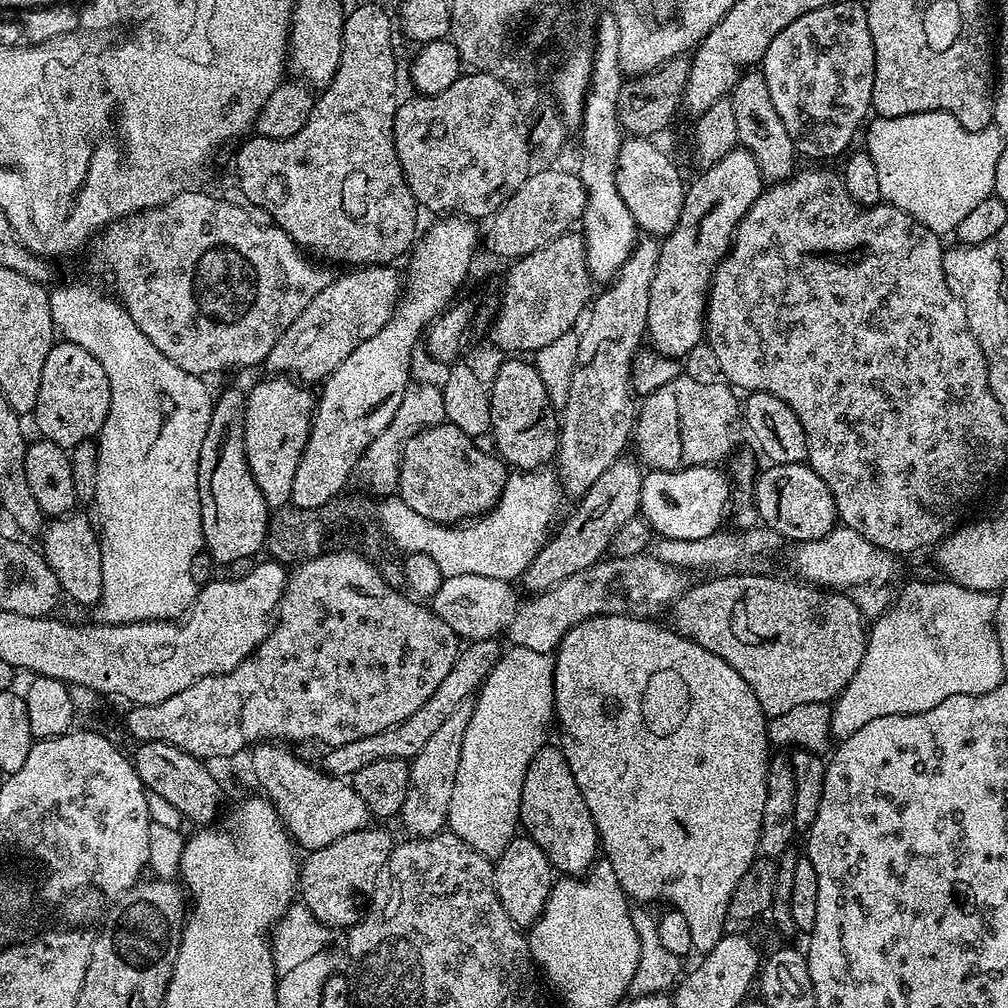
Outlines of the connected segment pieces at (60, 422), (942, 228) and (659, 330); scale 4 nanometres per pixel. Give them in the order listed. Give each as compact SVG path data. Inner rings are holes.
M61 339L53 343L52 352L46 354L46 363L42 366L42 386L38 386L38 402L36 403L35 416L37 430L43 439L56 443L62 449L73 450L79 444L84 444L88 439L101 435L106 414L112 411L112 380L106 378L104 364L98 362L88 348L83 348L70 340Z
M919 112L898 118L882 116L873 119L867 128L866 150L878 170L878 186L882 186L883 199L922 222L922 226L931 232L955 233L958 222L962 222L962 218L966 218L966 214L970 214L978 202L993 195L994 170L998 170L998 158L1002 158L1002 150L1006 147L1005 137L996 127L971 132L963 128L949 112Z
M737 146L731 148L726 154L726 158L722 158L709 168L703 169L699 173L700 177L696 181L687 185L684 193L684 201L682 202L682 210L678 214L678 226L674 226L674 230L668 236L663 237L660 253L658 254L658 270L654 270L654 282L650 282L650 314L648 315L648 330L646 333L647 339L652 344L651 347L657 352L661 352L663 356L671 356L673 358L681 358L687 352L692 352L696 347L701 347L702 341L705 339L704 335L704 311L708 309L708 290L712 282L712 275L716 272L718 267L732 250L732 239L736 236L736 227L739 226L740 220L746 218L746 214L750 210L750 206L754 206L754 202L760 197L761 192L766 187L766 181L763 175L758 170L758 162L754 162L754 158L747 151L747 149Z

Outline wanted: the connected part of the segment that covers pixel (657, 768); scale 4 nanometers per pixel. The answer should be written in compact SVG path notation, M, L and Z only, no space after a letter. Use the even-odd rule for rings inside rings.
M595 616L589 620L582 621L578 626L574 626L568 631L562 638L560 647L554 653L556 661L556 669L554 670L554 702L556 703L554 720L558 728L560 724L559 747L564 749L566 762L570 762L570 770L574 774L574 782L578 782L578 790L582 790L582 798L586 798L586 806L590 806L590 818L594 818L599 847L610 862L610 866L622 886L624 895L632 902L636 902L636 900L664 899L665 905L677 908L679 912L686 914L686 923L690 926L690 934L692 935L695 951L697 953L700 952L700 954L707 954L712 952L714 946L718 946L718 942L726 935L724 923L729 923L730 920L728 907L730 906L730 898L734 894L734 886L738 886L738 882L742 882L742 874L746 874L746 870L750 870L750 866L758 859L760 831L762 830L762 810L766 806L766 778L768 777L768 762L770 759L770 751L768 752L768 749L770 749L768 720L765 717L762 706L758 702L758 698L754 694L754 690L750 690L750 686L742 678L742 674L738 674L738 670L734 670L734 666L722 662L722 658L718 658L718 654L710 654L710 650L698 646L698 642L687 640L686 637L681 636L679 632L671 627L659 628L654 621L655 619L641 618L639 616Z

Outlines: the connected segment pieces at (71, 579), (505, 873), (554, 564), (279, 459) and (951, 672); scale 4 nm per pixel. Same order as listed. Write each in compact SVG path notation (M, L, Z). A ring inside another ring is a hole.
M76 515L57 516L47 521L42 532L42 551L50 570L54 570L58 578L61 593L76 604L95 605L104 589L104 549L97 525Z
M518 834L494 860L494 886L506 914L517 928L527 930L540 917L552 892L554 869L542 850L526 834Z
M626 456L615 460L609 469L602 472L601 477L590 486L590 490L578 501L578 508L568 516L568 521L553 531L538 550L530 566L524 571L523 591L528 594L549 592L558 582L570 578L570 574L580 572L605 559L604 552L613 547L618 530L626 526L626 522L637 519L641 502L641 482L644 474L641 467Z
M268 378L256 384L247 393L246 414L244 415L244 449L248 465L252 471L254 482L258 482L258 490L262 490L262 498L266 498L269 509L283 508L292 499L294 490L294 470L298 470L298 462L304 453L308 435L312 429L314 396L307 392L295 379Z
M916 580L906 585L897 594L896 601L873 624L871 621L860 669L831 707L832 736L837 741L854 734L854 730L862 730L862 726L874 722L874 718L918 714L951 696L986 694L1005 683L1006 670L1002 666L1002 650L996 633L997 597L991 592L958 586L951 580L937 580L937 584L930 580Z

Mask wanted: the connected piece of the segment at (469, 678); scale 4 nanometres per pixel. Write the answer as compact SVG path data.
M499 639L473 640L465 643L461 647L460 653L456 655L456 661L450 670L450 674L446 674L446 678L442 678L438 690L434 690L434 694L430 694L430 698L426 702L422 702L422 706L418 706L418 710L414 710L414 714L410 714L410 718L406 718L398 726L390 726L386 730L381 730L379 734L370 734L370 738L358 738L358 742L346 742L342 746L325 751L324 764L322 763L323 771L327 772L329 776L350 778L358 770L362 770L362 766L370 766L370 762L378 762L379 760L406 760L411 762L420 753L422 746L426 746L427 740L445 724L446 718L450 718L450 713L461 702L471 699L480 685L484 683L484 679L492 673L492 667L500 661L502 655L500 643Z

